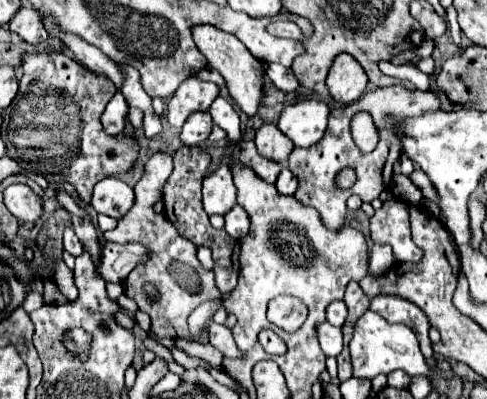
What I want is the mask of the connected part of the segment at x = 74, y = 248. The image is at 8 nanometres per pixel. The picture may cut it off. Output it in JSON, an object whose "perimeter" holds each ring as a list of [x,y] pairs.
{"perimeter":[[[66,227],[66,229],[64,229],[64,249],[66,249],[68,253],[72,253],[74,257],[82,253],[82,243],[80,243],[80,239],[74,235],[72,227]]]}

